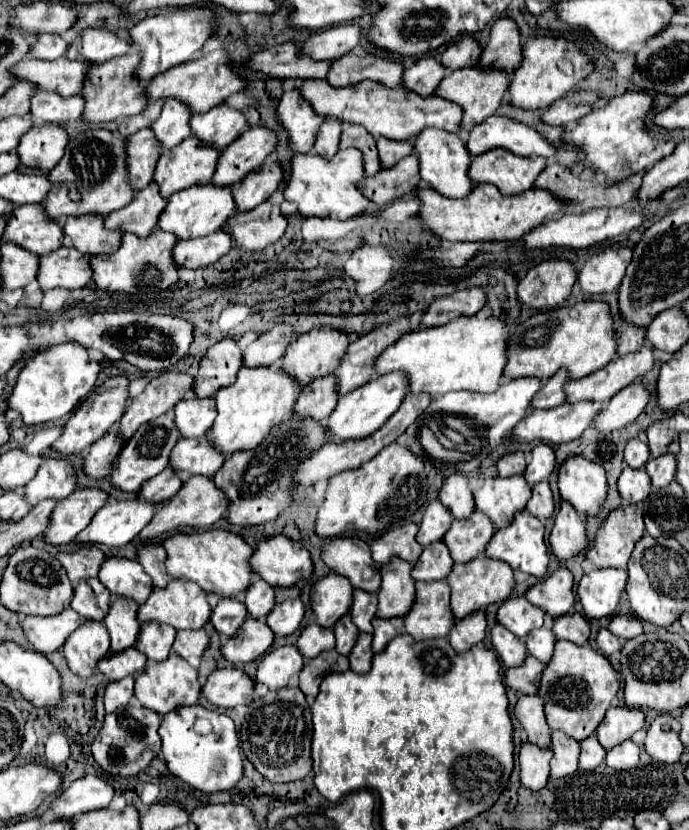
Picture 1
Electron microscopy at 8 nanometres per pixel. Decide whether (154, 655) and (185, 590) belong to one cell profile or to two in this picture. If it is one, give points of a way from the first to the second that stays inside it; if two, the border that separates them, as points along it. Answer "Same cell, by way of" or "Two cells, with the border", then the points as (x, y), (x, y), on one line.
Two cells, with the border (140, 623), (155, 620), (160, 621), (161, 623), (166, 623), (167, 625), (172, 625), (172, 628), (175, 628), (176, 630)

